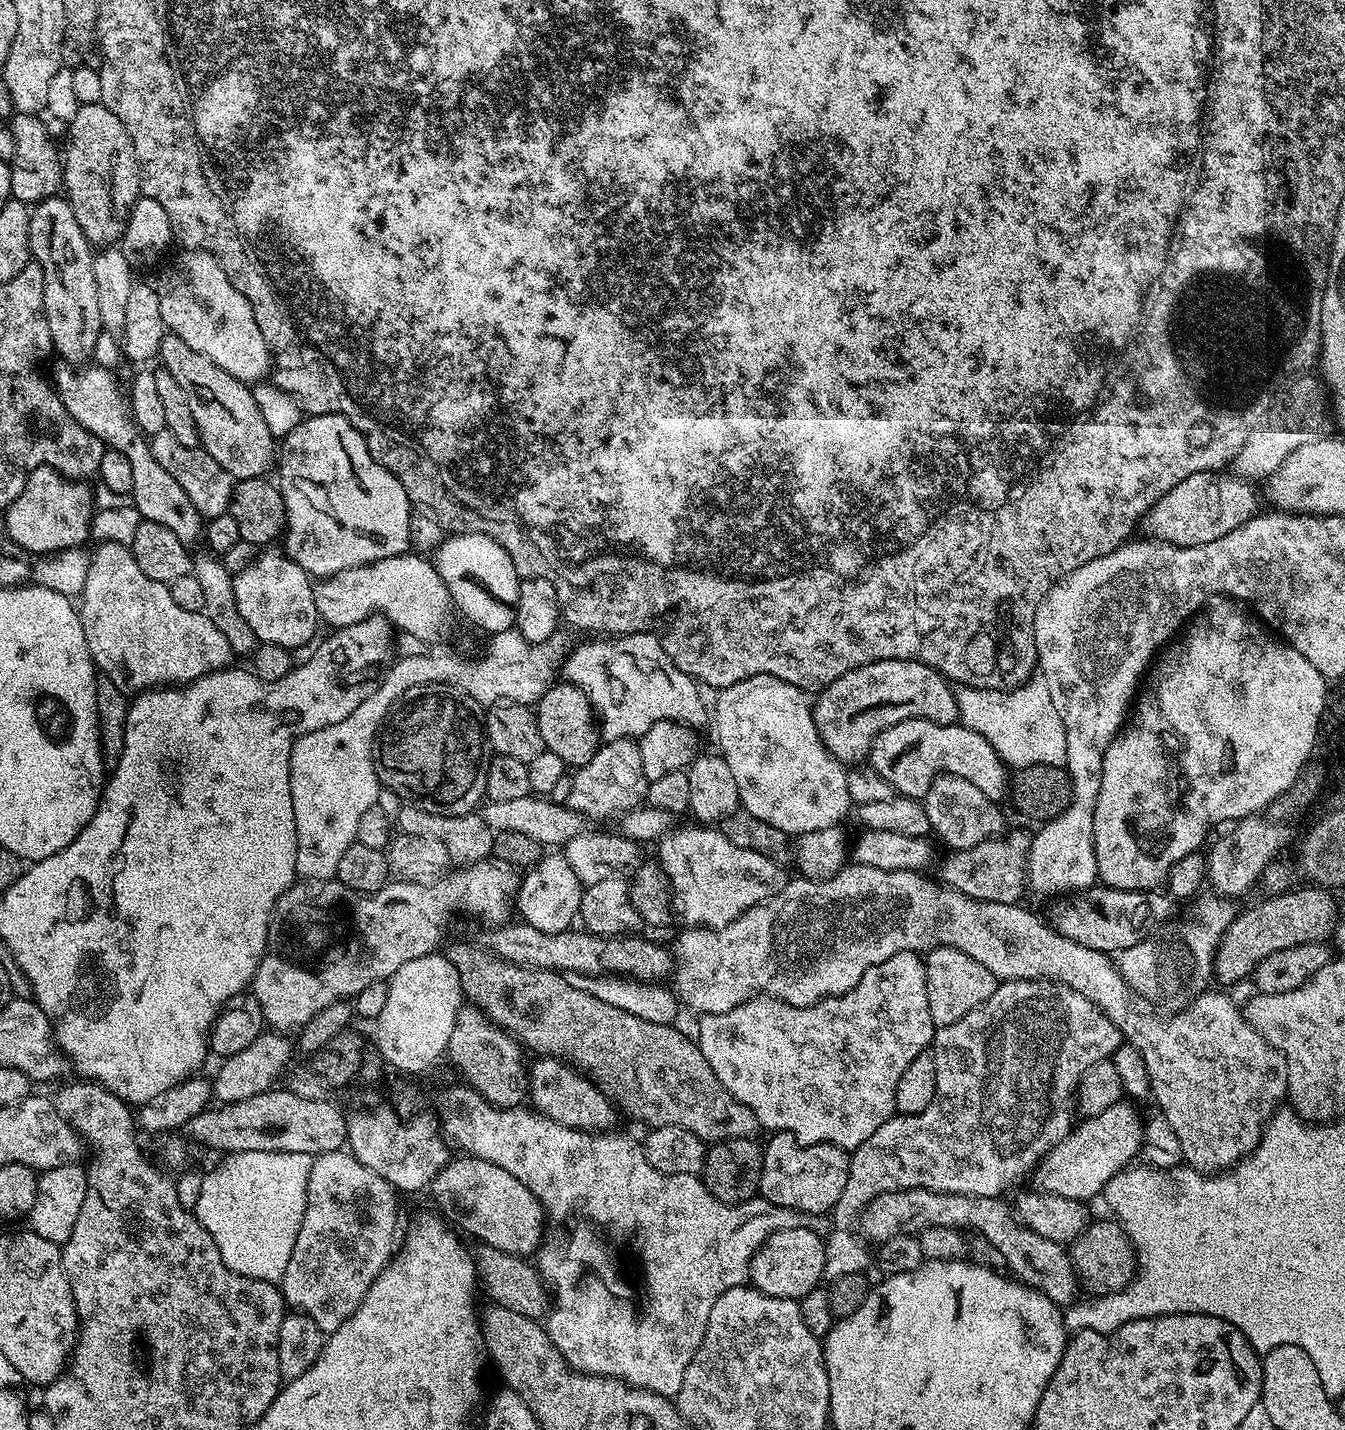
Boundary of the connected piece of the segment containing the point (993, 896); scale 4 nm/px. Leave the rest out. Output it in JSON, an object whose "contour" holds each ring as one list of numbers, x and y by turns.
{"contour":[[1010,832,986,840,972,849,949,851,949,856,940,864,939,879,952,891,961,892,971,900,1017,903,1021,899,1019,896,1026,892,1028,851,1032,846,1032,836,1024,832]]}

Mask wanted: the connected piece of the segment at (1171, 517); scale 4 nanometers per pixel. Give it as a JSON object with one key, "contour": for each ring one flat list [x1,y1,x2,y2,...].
{"contour":[[1212,472,1190,474,1168,491,1148,510,1142,528,1151,539,1174,544,1180,548,1205,545,1229,532,1225,518,1224,499,1219,493,1219,479]]}

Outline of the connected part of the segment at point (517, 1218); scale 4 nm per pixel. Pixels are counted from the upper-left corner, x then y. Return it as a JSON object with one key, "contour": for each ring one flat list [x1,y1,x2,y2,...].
{"contour":[[460,1154,460,1157,449,1159,447,1164,438,1170,436,1177,432,1179,430,1193,437,1209,445,1220,458,1226,461,1233,469,1232,474,1241,480,1244,489,1244,498,1250,506,1251,511,1255,528,1258,541,1247,546,1236,546,1217,544,1207,538,1202,538,1198,514,1174,506,1174,502,1166,494,1166,494,1162,486,1162,477,1156]]}

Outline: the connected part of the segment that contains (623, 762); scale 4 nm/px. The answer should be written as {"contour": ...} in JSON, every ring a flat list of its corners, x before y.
{"contour":[[633,739,607,741,583,764,572,782,567,807,587,819,602,820,622,816,645,803,650,782,642,774,640,747]]}

